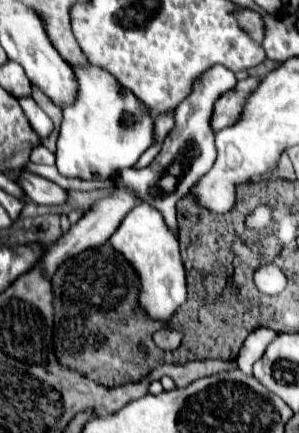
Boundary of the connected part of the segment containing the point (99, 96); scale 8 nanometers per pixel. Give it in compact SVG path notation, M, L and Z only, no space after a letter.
M71 64L73 74L77 78L77 94L75 100L67 106L63 106L63 122L59 130L59 140L57 140L57 170L61 176L67 178L81 178L81 180L93 180L99 174L99 180L113 178L123 168L133 166L139 156L155 144L155 124L153 116L149 112L141 110L139 98L127 88L119 84L119 80L109 74L107 70L99 66L81 66L81 64Z

